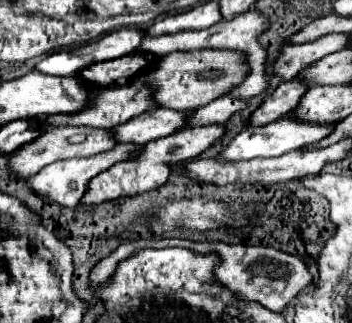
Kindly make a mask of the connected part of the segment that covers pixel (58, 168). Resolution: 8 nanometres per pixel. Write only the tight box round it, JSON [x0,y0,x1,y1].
[26,145,140,207]

